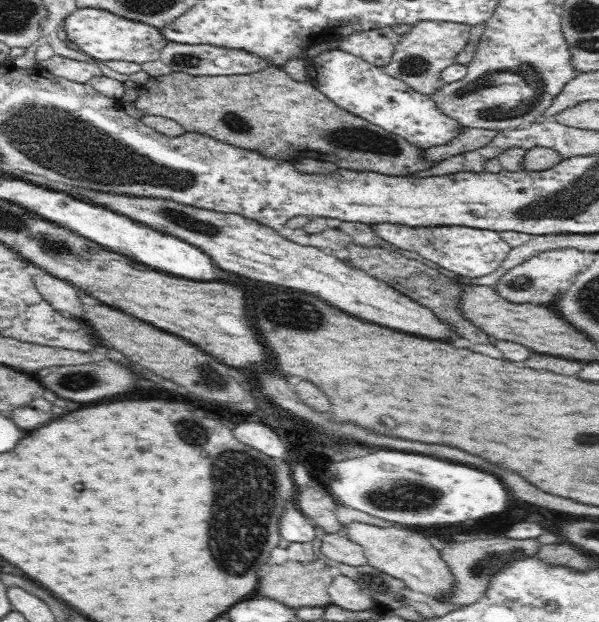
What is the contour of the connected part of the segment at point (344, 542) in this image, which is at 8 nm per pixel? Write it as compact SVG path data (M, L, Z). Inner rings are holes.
M342 532L326 533L321 539L320 551L325 557L345 565L367 565L363 547L347 538Z

